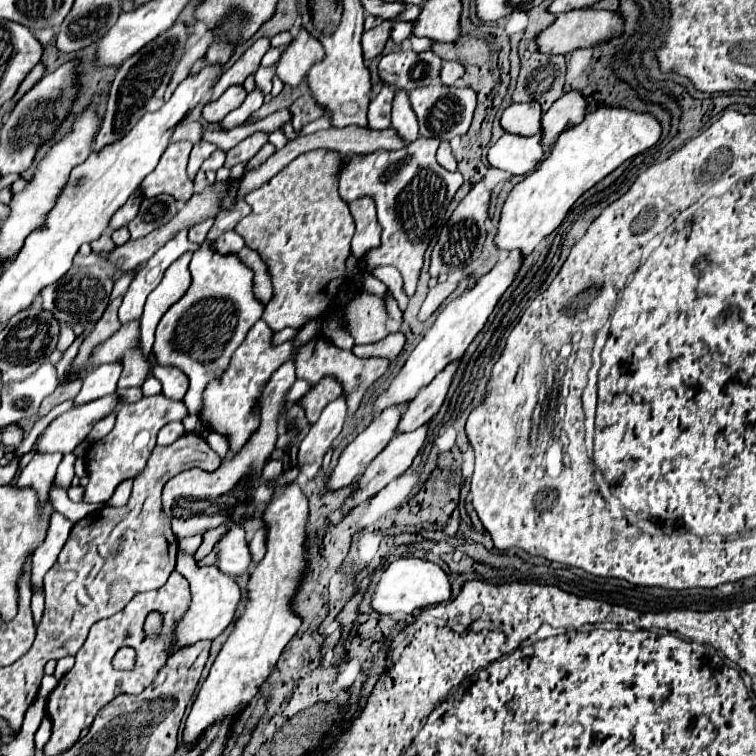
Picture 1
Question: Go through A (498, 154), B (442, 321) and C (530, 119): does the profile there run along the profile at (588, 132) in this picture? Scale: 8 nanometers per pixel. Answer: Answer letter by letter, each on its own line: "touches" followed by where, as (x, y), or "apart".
A: touches (537, 166)
B: touches (517, 250)
C: apart

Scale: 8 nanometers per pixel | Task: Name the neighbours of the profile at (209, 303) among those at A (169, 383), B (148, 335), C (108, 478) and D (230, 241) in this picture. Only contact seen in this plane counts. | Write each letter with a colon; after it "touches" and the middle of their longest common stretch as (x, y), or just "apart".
A: touches (184, 374)
B: touches (172, 303)
C: touches (186, 406)
D: touches (221, 252)

